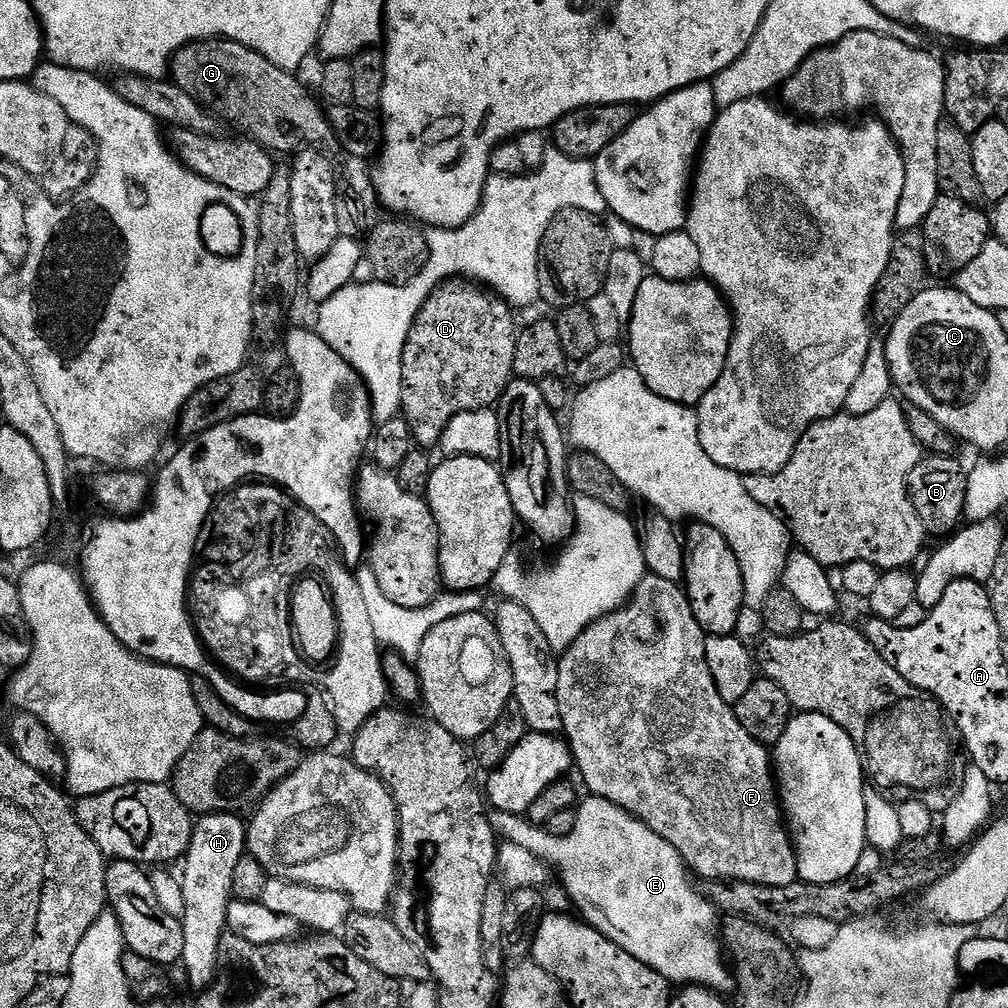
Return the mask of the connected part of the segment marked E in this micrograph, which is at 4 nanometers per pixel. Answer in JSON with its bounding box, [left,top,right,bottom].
[490,795,734,994]

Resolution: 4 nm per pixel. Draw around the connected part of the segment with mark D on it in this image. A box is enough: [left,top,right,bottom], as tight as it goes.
[400,282,518,449]

